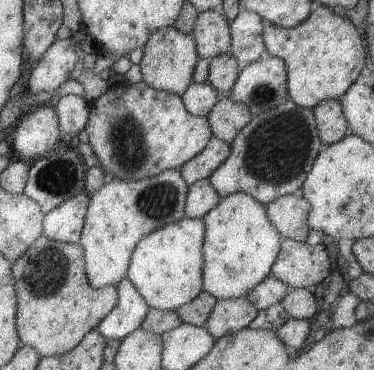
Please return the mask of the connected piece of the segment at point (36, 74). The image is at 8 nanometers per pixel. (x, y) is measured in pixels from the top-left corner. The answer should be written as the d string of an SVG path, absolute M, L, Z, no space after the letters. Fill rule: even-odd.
M71 37L55 39L28 72L25 92L31 94L56 91L77 62L77 44Z

